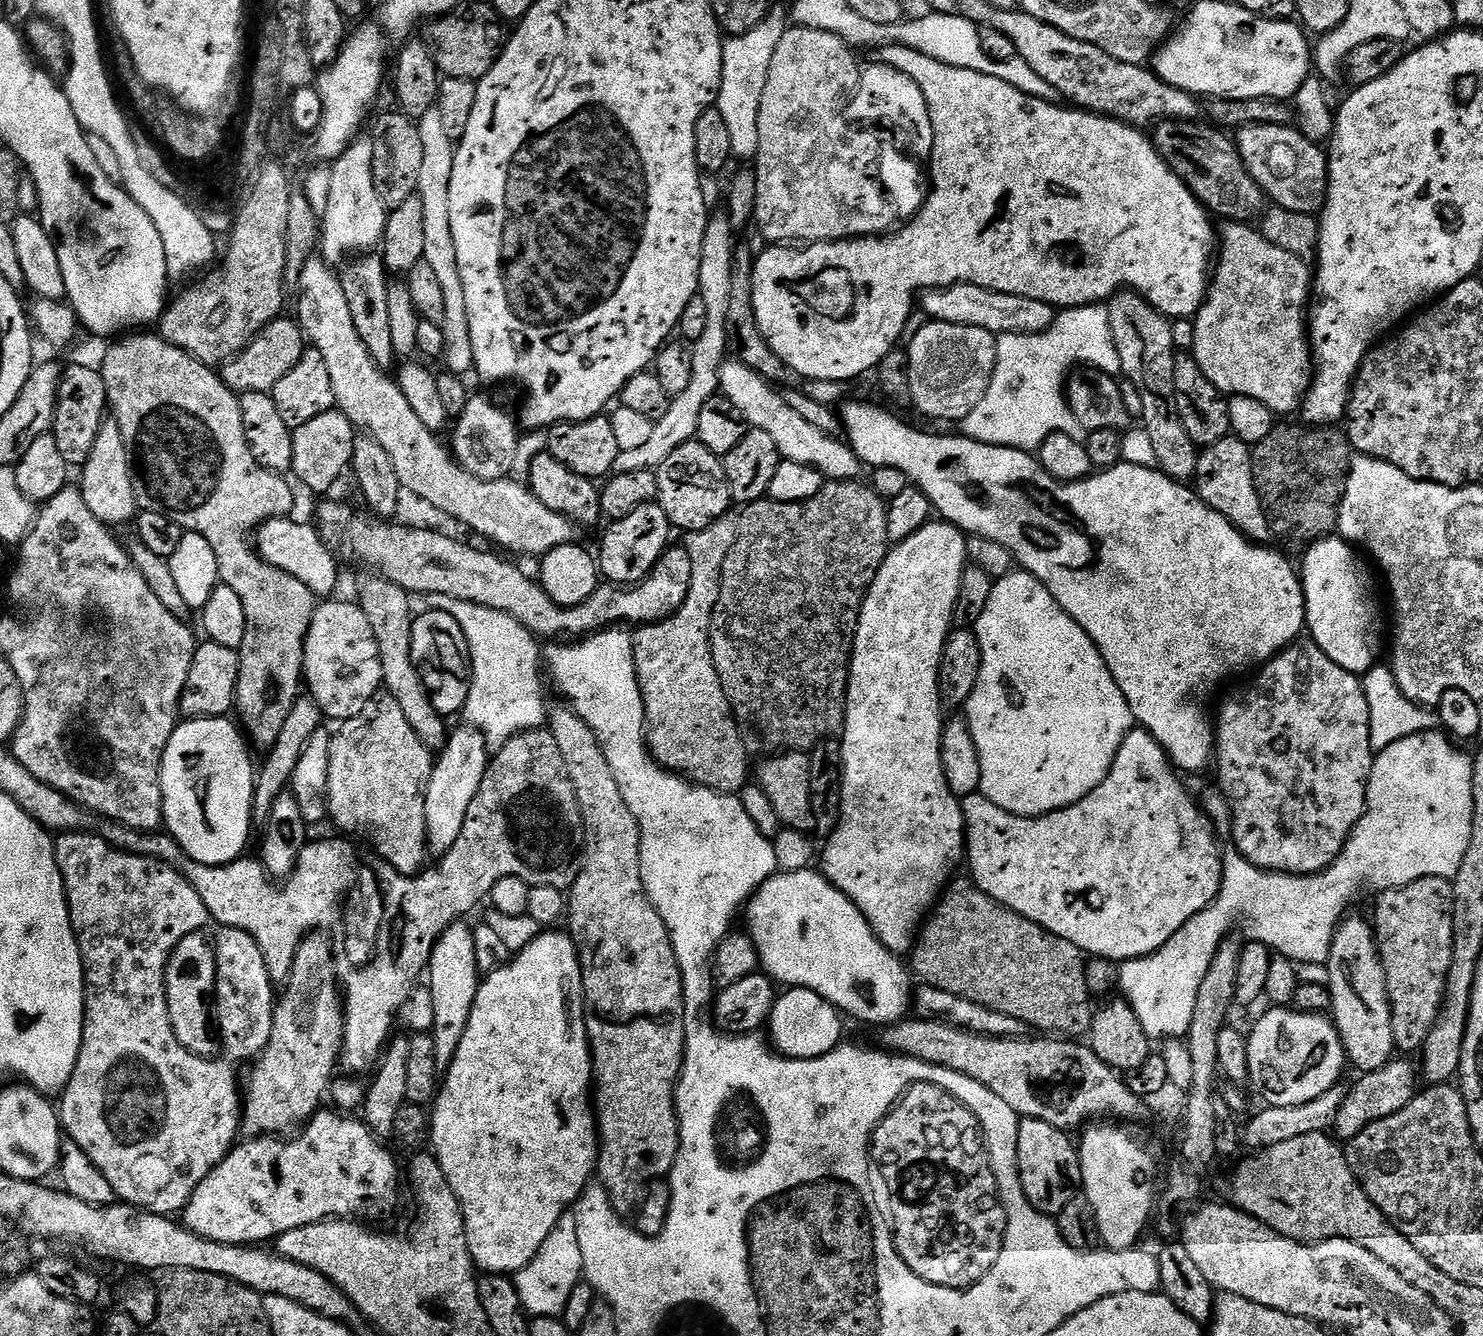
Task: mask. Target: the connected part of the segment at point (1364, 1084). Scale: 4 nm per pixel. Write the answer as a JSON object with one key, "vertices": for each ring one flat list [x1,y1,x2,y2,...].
{"vertices":[[1393,1058,1386,1066,1382,1066,1373,1072,1365,1072,1359,1077,1360,1081,1351,1089,1347,1089,1342,1106,1338,1110,1336,1119,1332,1121,1331,1131,1335,1139,1340,1142,1352,1140,1361,1132,1366,1130,1374,1122,1386,1118,1390,1114,1398,1114,1402,1106,1406,1106,1412,1101,1412,1097,1418,1091,1418,1068,1411,1059]]}

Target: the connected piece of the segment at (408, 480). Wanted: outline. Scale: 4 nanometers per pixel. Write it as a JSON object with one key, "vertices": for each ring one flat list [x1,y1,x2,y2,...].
{"vertices":[[319,255,311,256,302,266,302,274,298,285,300,301,296,304,295,315,298,323,304,329,307,343,322,354,326,362,326,371,330,374,330,386,334,389,336,408,350,418,350,422,361,433,367,434,386,450,390,462,394,464,394,474,398,474,398,482,405,493,413,492,420,500,425,500,432,508,445,512,452,520,461,520,472,532,493,540,502,548,510,552,521,552,524,556,543,558,547,552,554,550,554,546,573,543,577,539,577,525,567,520,562,514,556,514,547,506,542,506,538,498,534,498,532,489,527,483,516,478,502,480,483,480,467,472,456,461,447,447,440,445,441,437,426,427,414,414,410,402,406,402,406,394,402,394,399,384,385,369,380,368,370,358,370,350,358,338,358,329,354,327,354,318,350,314,350,306,346,303,346,293,340,285,340,278,333,265,326,263]]}

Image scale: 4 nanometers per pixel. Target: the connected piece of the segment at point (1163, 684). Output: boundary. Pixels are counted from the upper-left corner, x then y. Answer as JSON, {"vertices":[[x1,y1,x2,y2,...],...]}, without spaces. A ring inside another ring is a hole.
{"vertices":[[852,400,843,409,839,409,838,415,842,421,842,432,847,443,855,452,861,465,869,469,881,468,882,466,894,466,906,474,909,481,915,487,920,488,931,502,933,509,940,512,945,521,953,524,965,534,981,536,982,538,994,538,994,542,1002,542,1006,550,1012,552,1013,561,1023,571,1029,572,1038,582,1050,590,1050,594,1066,610,1082,630,1098,646,1118,690,1126,698,1126,702,1132,711,1133,721,1144,731,1149,732,1164,748,1169,760,1181,773,1204,772,1213,767,1214,753,1216,750,1216,734,1214,731,1214,716,1204,703,1212,696,1212,691,1223,680,1236,676,1240,668,1248,667,1255,669,1265,662,1277,656,1291,644,1301,639,1300,631,1306,628,1304,619,1304,587,1300,585,1300,573,1280,552,1275,552,1272,546,1257,544,1241,534,1237,528,1218,510,1214,510,1187,483,1171,480,1166,473,1155,467,1143,468,1140,464,1128,464,1121,462,1112,468,1097,471,1085,480,1075,480,1064,484,1055,480,1040,464,1039,459,1033,453,1023,452,1017,448,1003,448,997,444,983,444,969,436,957,434,957,436,931,436,928,432,919,432,911,428,904,420,895,416,895,411,879,408,876,404,863,404,860,400]]}

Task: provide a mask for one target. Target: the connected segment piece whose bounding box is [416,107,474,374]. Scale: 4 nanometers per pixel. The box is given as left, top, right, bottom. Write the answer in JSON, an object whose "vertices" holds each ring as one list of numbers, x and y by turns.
{"vertices":[[431,108,419,117,422,136,422,170,418,177,417,193,422,198,422,210,425,212,426,250,424,260,438,277,442,286,442,295,446,312,440,323,444,335,443,367,453,374,465,374,473,371,474,348,470,346,470,318,466,318,466,294,462,291,462,274,458,274,458,254,454,251,454,234,450,231,450,174,454,174,456,144,446,134,442,117,438,110]]}

